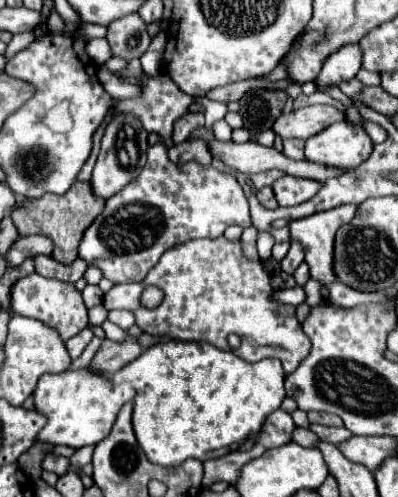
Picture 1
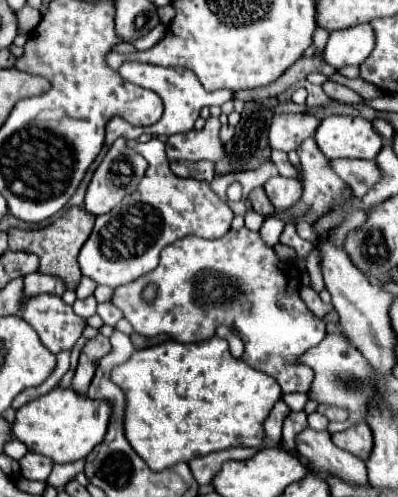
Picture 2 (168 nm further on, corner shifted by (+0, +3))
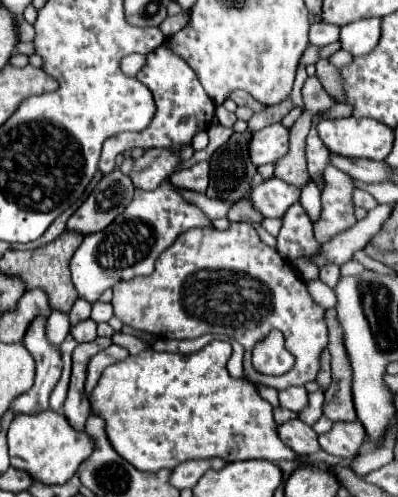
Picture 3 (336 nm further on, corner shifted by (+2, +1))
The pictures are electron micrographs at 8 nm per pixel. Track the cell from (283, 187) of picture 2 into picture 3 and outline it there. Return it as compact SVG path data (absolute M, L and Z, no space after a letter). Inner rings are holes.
M273 176L251 188L249 200L253 202L253 208L265 218L281 218L295 202L299 202L299 194L299 188Z

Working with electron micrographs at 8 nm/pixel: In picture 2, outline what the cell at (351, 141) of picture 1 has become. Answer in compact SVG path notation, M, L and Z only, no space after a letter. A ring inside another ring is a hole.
M327 116L321 120L317 132L315 132L315 142L319 150L323 152L325 158L375 158L381 150L381 136L373 130L371 122L365 118L353 118L353 116Z

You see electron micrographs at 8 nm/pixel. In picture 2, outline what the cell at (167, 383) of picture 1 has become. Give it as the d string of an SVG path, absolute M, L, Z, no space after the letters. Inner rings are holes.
M217 336L191 344L169 340L157 346L135 350L127 362L111 370L111 380L127 394L125 436L133 450L155 472L179 462L189 462L209 452L225 450L229 446L259 448L261 440L265 438L263 423L275 402L283 396L279 392L279 384L275 384L271 376L265 376L265 372L255 372L241 358L233 358L227 342Z

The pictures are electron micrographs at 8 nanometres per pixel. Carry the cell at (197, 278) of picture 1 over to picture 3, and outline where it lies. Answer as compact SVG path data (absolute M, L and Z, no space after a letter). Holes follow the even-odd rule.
M231 224L227 230L215 228L193 228L177 238L169 250L165 250L157 262L155 270L149 276L137 276L131 280L121 280L113 286L113 310L115 316L137 330L145 330L159 338L199 338L203 334L225 334L237 340L245 348L243 368L251 382L261 382L277 390L287 386L303 386L317 378L321 370L321 354L327 348L327 324L325 308L321 308L309 296L307 284L295 276L291 264L281 258L273 248L265 246L251 224ZM269 328L277 328L285 336L287 350L295 356L295 364L287 374L277 378L261 378L251 364L251 350L261 338L269 334Z

